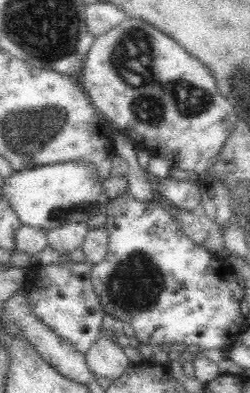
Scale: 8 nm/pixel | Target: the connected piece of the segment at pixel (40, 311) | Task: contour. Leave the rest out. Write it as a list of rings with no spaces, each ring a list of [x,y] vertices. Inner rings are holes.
[[[73,262],[50,264],[44,267],[28,267],[26,273],[29,282],[26,284],[31,309],[39,321],[72,344],[75,351],[83,356],[100,337],[102,321],[105,313],[99,297],[93,291],[91,270],[93,262]]]

